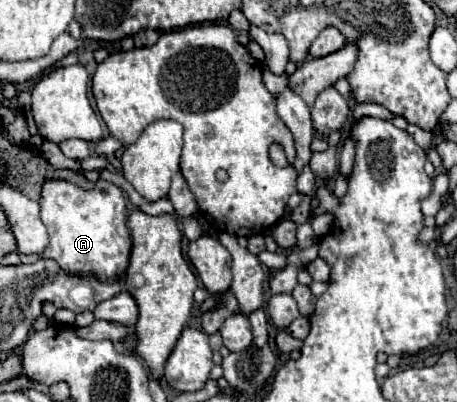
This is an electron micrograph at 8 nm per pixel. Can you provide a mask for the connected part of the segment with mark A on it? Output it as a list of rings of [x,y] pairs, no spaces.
[[[45,180],[41,186],[41,220],[49,232],[49,244],[43,258],[53,258],[69,274],[95,274],[105,282],[113,276],[125,276],[131,238],[127,230],[125,194],[111,182],[97,180],[93,190],[83,190],[67,180]]]

